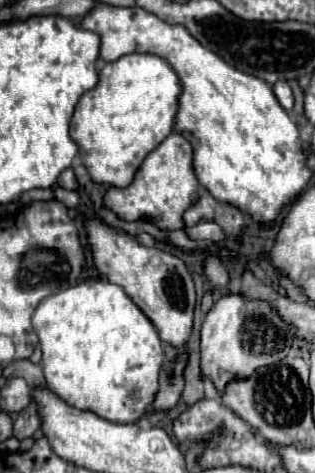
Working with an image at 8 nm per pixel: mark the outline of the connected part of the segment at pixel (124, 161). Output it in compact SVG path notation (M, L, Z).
M127 54L103 64L97 86L81 96L69 128L93 182L125 188L133 180L141 160L173 132L179 92L177 74L159 56Z

